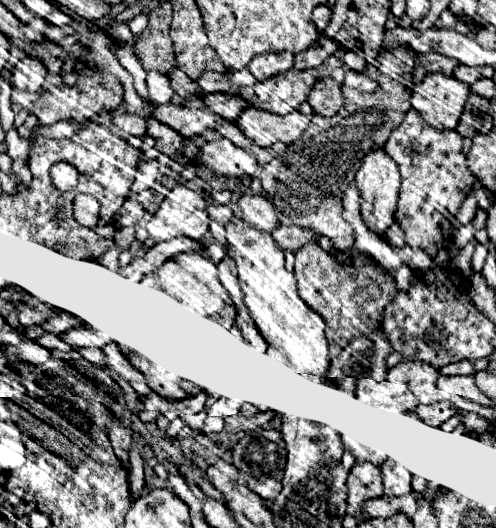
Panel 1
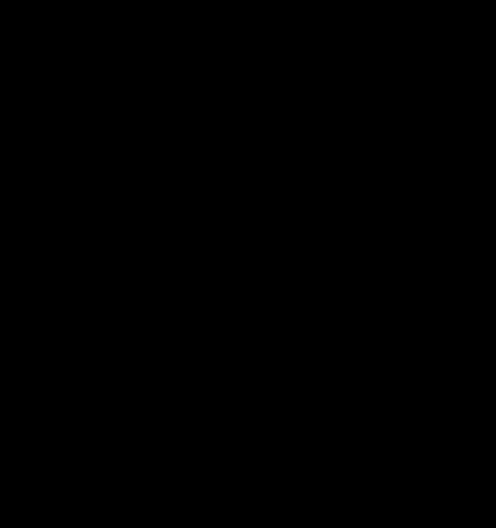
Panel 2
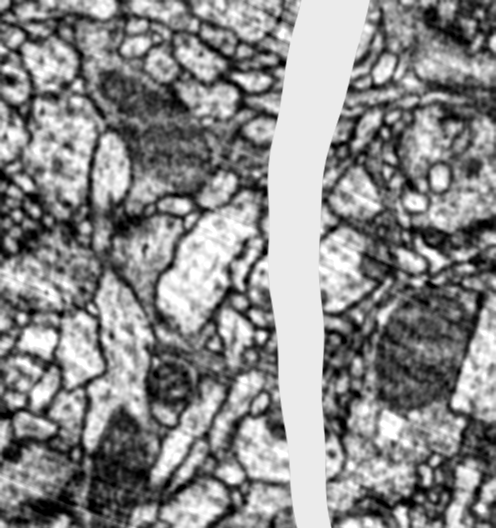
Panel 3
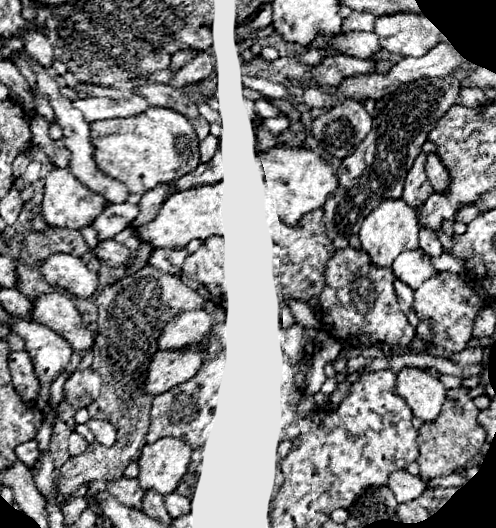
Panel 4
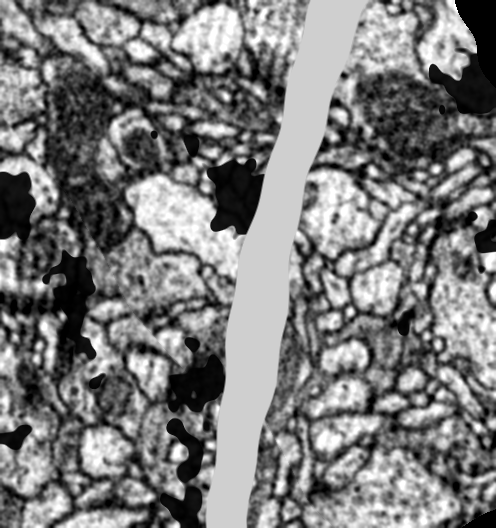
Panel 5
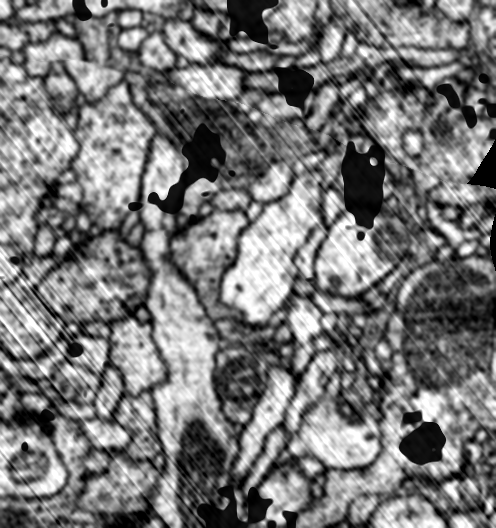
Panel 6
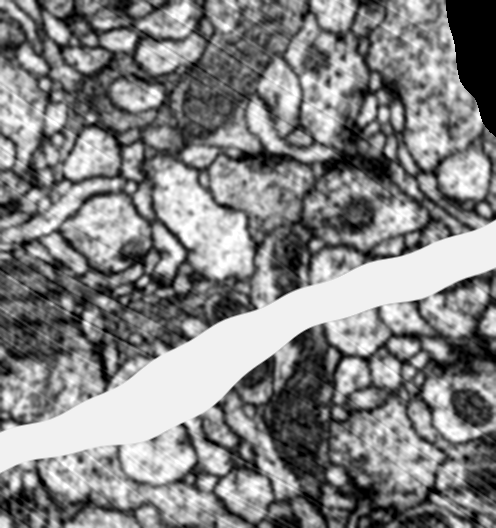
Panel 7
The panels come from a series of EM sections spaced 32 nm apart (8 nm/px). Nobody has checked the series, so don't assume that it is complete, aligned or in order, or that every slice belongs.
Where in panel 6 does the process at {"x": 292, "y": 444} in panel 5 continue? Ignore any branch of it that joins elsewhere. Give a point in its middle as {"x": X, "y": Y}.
{"x": 155, "y": 54}

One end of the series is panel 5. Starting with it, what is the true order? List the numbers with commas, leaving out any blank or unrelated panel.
5, 4, 7, 1, 3, 6

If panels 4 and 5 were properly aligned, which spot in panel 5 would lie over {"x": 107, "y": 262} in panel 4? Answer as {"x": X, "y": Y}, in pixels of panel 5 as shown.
{"x": 325, "y": 332}

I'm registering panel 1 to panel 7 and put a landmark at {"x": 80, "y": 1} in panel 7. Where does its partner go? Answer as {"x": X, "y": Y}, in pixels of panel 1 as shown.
{"x": 183, "y": 58}

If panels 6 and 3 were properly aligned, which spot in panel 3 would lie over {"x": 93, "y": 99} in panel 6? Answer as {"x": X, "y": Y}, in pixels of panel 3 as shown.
{"x": 48, "y": 91}

